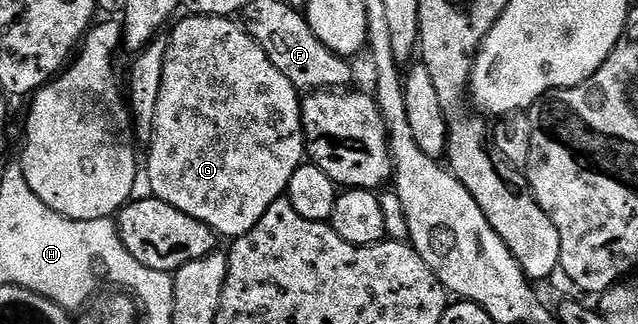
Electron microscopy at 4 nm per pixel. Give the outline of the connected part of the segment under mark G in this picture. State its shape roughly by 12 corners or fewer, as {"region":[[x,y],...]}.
{"region":[[239,21],[171,27],[149,191],[235,240],[305,161]]}

